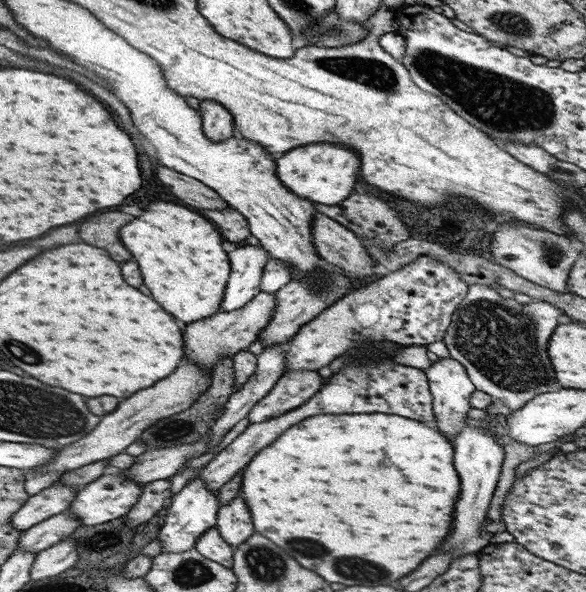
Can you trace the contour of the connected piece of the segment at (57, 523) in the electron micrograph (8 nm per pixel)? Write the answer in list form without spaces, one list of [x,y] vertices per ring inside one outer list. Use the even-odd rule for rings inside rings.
[[[67,508],[66,511],[48,517],[24,532],[20,532],[16,549],[21,549],[25,553],[39,553],[67,538],[79,525],[81,523],[77,519],[73,519],[73,515]]]

